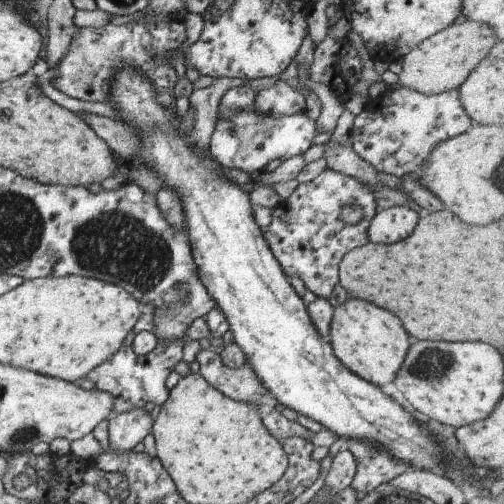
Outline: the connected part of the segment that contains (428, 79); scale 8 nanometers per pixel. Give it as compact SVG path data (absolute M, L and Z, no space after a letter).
M458 20L417 44L403 57L402 72L396 86L432 96L458 89L497 42L496 34L488 24Z

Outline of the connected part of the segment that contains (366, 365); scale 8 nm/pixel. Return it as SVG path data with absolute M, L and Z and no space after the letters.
M348 298L333 309L329 343L334 356L353 373L379 387L394 383L396 372L402 368L402 362L410 348L410 338L400 320L374 304L366 304L354 298Z

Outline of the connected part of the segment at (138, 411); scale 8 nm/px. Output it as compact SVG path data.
M132 408L111 416L108 422L108 438L112 450L132 450L136 444L143 442L151 433L156 412L151 413L143 408Z

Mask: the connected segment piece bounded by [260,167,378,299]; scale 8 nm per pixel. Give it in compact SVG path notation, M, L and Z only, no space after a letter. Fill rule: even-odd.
M325 168L316 178L305 183L300 183L292 194L283 202L272 208L271 222L262 230L268 248L280 263L284 274L290 279L298 277L304 282L305 287L316 294L317 297L329 299L336 284L339 283L338 267L340 260L354 248L364 246L368 240L368 226L378 211L376 199L372 190L364 186L356 177ZM346 205L356 205L362 209L362 219L354 224L348 224L341 219L341 211Z

